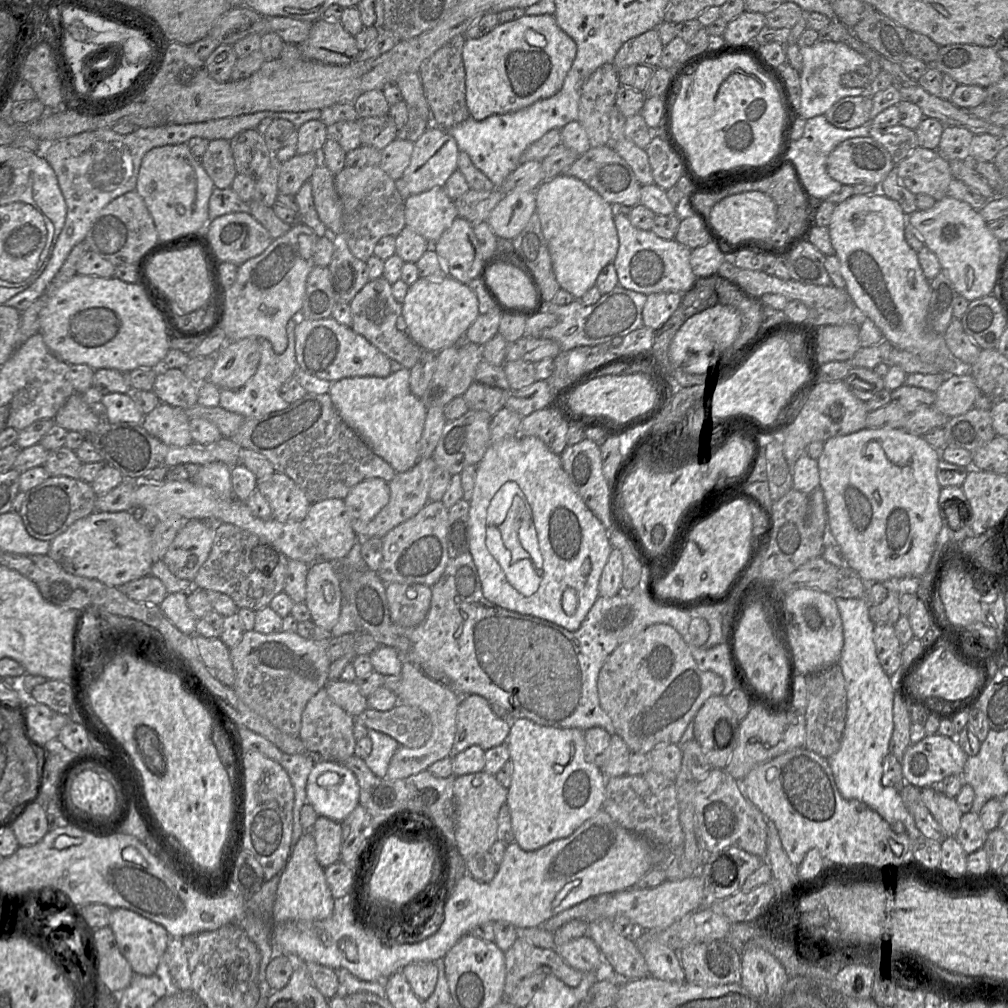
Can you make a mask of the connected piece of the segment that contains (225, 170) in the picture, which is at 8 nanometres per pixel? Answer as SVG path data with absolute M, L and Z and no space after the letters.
M228 140L210 141L200 162L216 188L231 187L237 172Z

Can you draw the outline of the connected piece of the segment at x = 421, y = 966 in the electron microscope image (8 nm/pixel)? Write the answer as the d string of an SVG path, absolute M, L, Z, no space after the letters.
M413 962L401 972L421 1001L426 1001L434 992L438 980L438 968L434 962Z

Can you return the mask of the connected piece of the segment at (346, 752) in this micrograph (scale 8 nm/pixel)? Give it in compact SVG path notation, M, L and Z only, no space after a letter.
M325 687L320 689L308 701L302 713L299 737L304 743L307 753L313 755L316 761L326 760L331 762L343 762L347 758L353 756L357 742L353 735L354 719L354 717L349 715L329 697Z

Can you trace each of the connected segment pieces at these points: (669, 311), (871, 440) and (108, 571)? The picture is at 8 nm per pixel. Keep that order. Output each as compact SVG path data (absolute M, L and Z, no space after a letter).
M659 292L647 295L642 310L642 321L645 327L657 330L677 310L683 293Z
M864 428L857 432L829 438L824 443L824 449L818 458L820 488L825 497L828 527L835 542L839 545L850 569L864 582L874 584L891 578L921 577L926 572L935 550L937 536L942 528L939 496L941 487L936 471L940 461L940 451L933 448L923 436L909 433L905 429Z
M94 511L55 537L47 555L70 574L95 579L107 586L121 587L150 575L153 565L151 531L140 524L131 511Z

